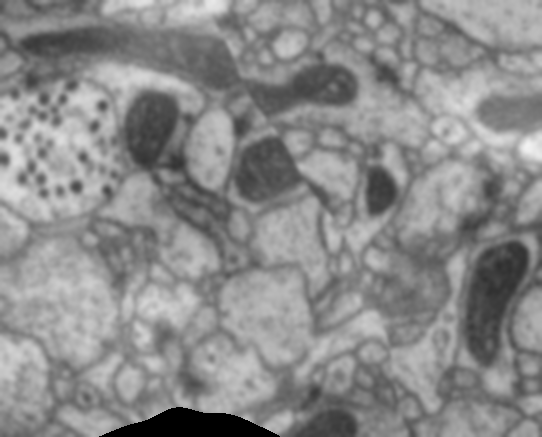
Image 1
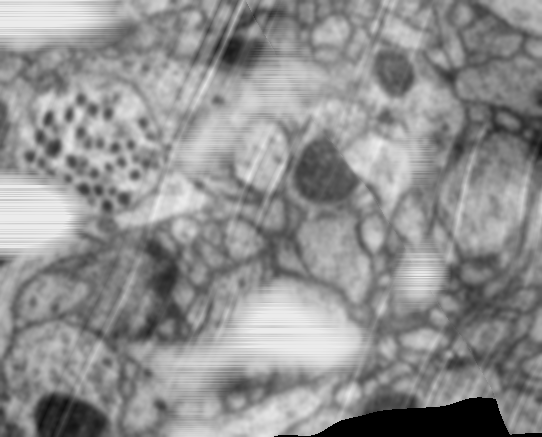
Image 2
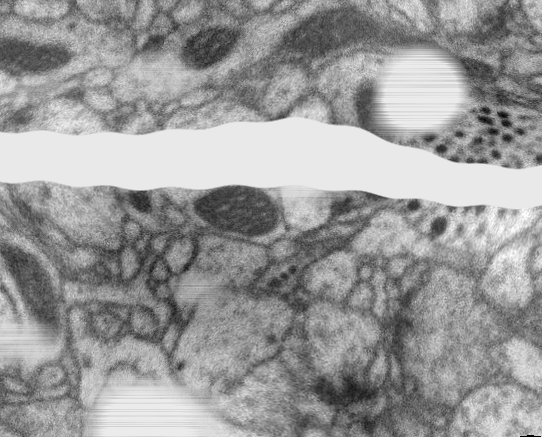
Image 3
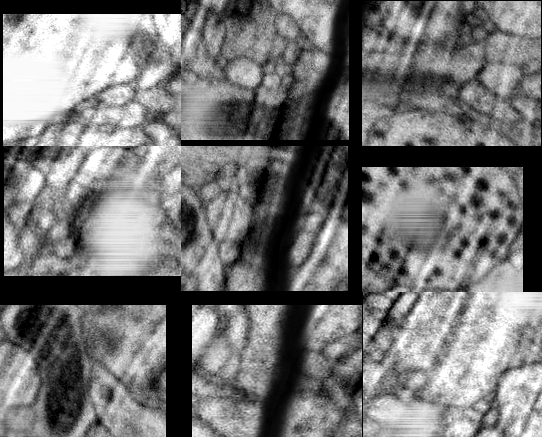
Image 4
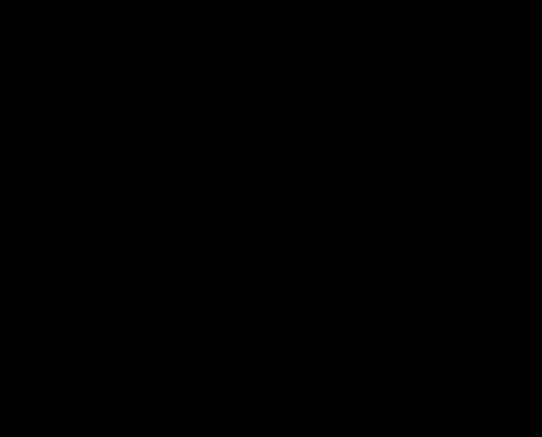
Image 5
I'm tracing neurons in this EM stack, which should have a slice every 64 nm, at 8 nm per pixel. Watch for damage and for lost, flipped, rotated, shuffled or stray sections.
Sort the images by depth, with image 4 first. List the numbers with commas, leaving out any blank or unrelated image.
4, 1, 3, 2

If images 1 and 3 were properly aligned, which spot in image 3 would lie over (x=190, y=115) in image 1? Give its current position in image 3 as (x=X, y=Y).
(x=337, y=94)

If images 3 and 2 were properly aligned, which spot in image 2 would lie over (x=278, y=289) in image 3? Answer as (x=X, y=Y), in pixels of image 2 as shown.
(x=283, y=266)

